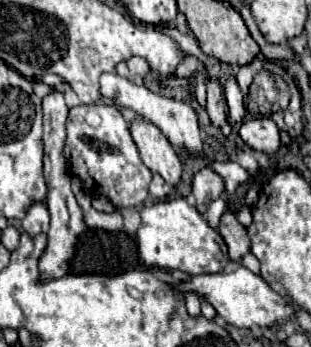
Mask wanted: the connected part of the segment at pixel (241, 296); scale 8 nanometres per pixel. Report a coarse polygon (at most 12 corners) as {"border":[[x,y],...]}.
{"border":[[260,275],[188,277],[226,323],[272,327],[294,313]]}

